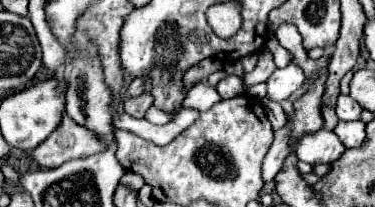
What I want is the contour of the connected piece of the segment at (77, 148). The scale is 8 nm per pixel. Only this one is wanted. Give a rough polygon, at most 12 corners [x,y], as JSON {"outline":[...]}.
{"outline":[[63,115],[29,157],[41,169],[105,151],[87,127]]}

